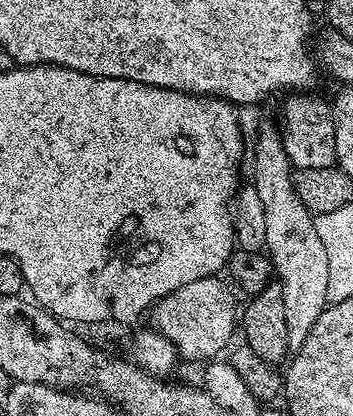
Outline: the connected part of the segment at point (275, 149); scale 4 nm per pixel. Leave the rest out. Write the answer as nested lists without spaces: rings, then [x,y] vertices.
[[[277,126],[264,128],[254,143],[252,185],[256,189],[256,193],[260,193],[260,201],[264,204],[264,222],[268,229],[264,251],[274,265],[273,274],[276,276],[277,282],[282,285],[284,317],[288,324],[288,341],[291,348],[297,349],[300,345],[304,345],[308,333],[312,333],[312,327],[316,325],[320,313],[328,305],[331,296],[328,293],[328,252],[325,251],[324,244],[320,241],[320,233],[316,233],[315,216],[297,196],[293,177],[294,171],[290,165],[290,158],[282,144],[281,130]]]

